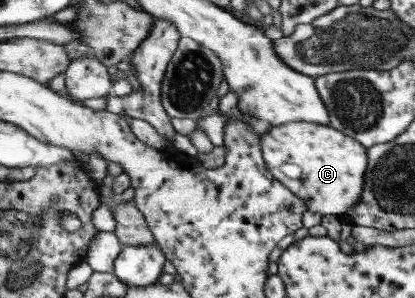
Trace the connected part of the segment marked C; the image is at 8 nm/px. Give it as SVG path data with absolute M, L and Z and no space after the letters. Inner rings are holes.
M291 122L271 126L261 139L264 147L264 159L273 175L281 180L295 195L300 196L308 204L308 209L321 215L339 216L349 213L359 205L365 189L365 179L369 170L368 147L363 146L357 139L345 135L330 125L309 122Z

